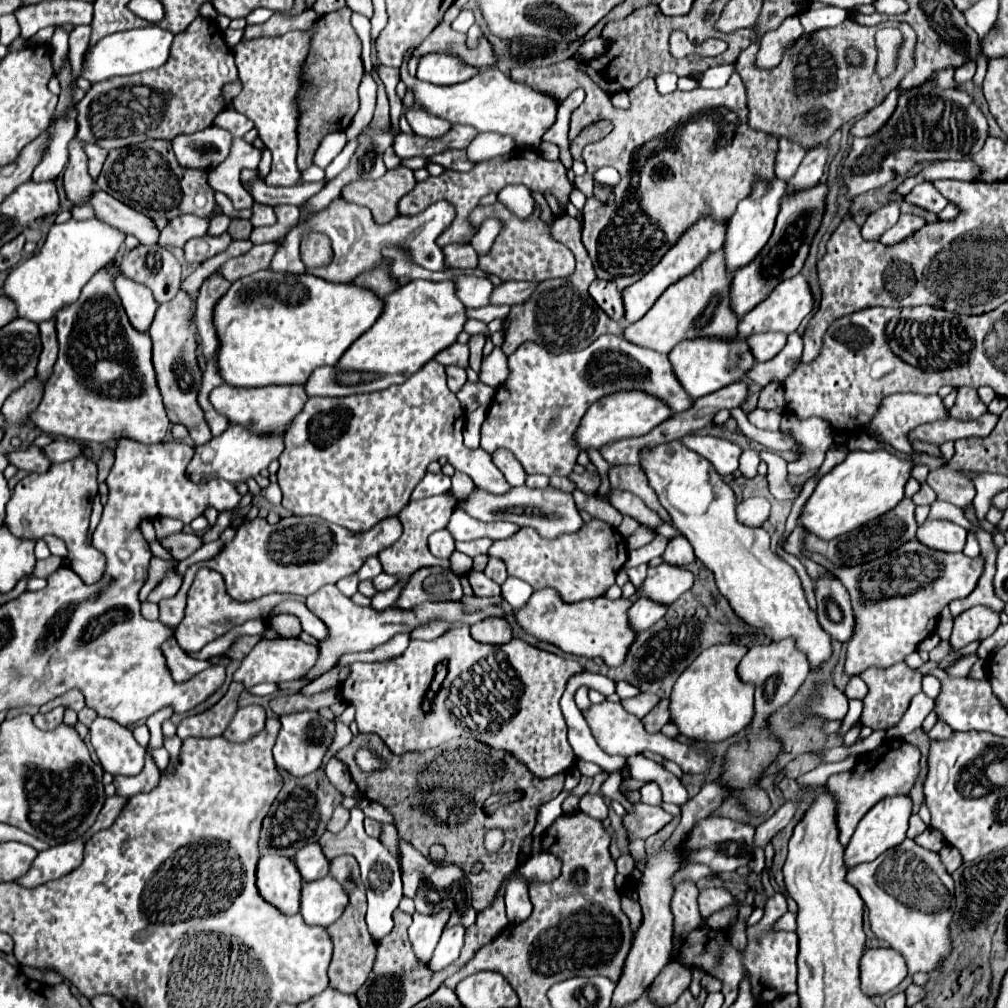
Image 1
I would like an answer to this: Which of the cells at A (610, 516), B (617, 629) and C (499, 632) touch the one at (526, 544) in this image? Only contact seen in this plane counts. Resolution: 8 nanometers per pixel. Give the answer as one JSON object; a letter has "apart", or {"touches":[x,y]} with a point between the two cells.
{"A":{"touches":[605,522]},"B":{"touches":[563,598]},"C":"apart"}

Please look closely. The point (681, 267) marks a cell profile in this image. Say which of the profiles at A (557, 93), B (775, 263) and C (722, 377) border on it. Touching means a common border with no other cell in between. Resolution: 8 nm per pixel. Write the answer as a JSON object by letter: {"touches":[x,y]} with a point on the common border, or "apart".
{"A":{"touches":[673,246]},"B":"apart","C":"apart"}

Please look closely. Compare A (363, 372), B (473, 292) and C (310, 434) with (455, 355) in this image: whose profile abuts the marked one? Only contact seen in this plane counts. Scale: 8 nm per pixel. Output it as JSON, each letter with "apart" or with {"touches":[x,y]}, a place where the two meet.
{"A":{"touches":[444,348]},"B":"apart","C":{"touches":[439,362]}}

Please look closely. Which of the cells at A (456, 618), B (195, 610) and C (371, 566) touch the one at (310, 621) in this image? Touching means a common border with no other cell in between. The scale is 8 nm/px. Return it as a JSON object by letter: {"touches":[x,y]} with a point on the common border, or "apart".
{"A":{"touches":[318,618]},"B":{"touches":[282,601]},"C":"apart"}

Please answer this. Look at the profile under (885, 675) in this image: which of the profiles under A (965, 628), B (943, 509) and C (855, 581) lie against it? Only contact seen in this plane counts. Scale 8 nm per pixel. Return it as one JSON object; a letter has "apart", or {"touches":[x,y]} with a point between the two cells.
{"A":"apart","B":"apart","C":{"touches":[881,668]}}

